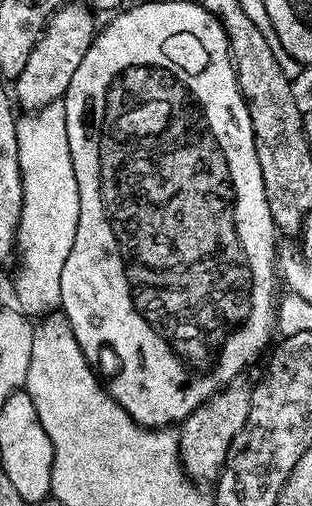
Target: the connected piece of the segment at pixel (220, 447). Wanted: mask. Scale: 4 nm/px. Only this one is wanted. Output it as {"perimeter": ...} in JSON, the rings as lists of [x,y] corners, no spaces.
{"perimeter":[[[245,379],[233,380],[231,384],[221,388],[210,400],[205,400],[192,414],[188,414],[186,420],[181,421],[178,432],[178,458],[182,461],[182,469],[187,476],[195,482],[206,482],[202,480],[217,481],[218,475],[222,473],[222,463],[228,458],[228,446],[232,446],[232,438],[244,430],[244,422],[248,422],[248,410],[250,409],[251,385],[245,384]]]}

